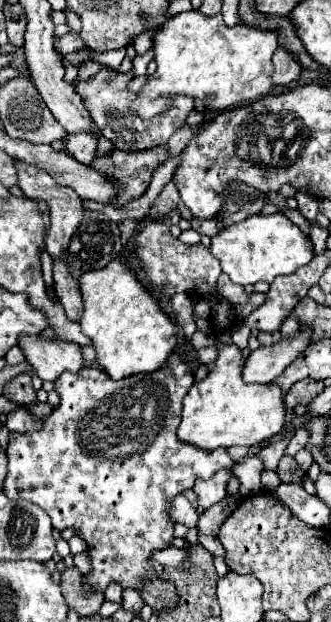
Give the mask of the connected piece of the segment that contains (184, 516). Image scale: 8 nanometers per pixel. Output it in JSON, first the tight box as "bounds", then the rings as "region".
{"bounds":[172,494,198,528],"region":[[[178,494],[176,498],[172,498],[172,518],[176,518],[180,524],[186,524],[188,528],[194,528],[198,520],[198,510],[188,502],[186,496]]]}

